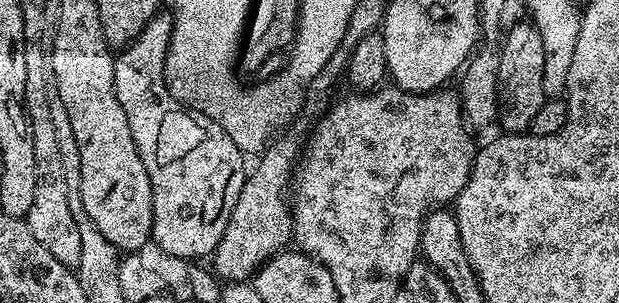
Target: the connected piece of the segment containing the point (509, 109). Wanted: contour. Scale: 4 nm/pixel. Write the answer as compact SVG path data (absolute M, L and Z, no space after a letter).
M532 21L517 22L508 27L501 47L499 76L497 77L497 117L500 129L506 134L524 134L530 129L539 113L539 108L547 100L543 88L545 75L545 49L543 36L534 28Z

